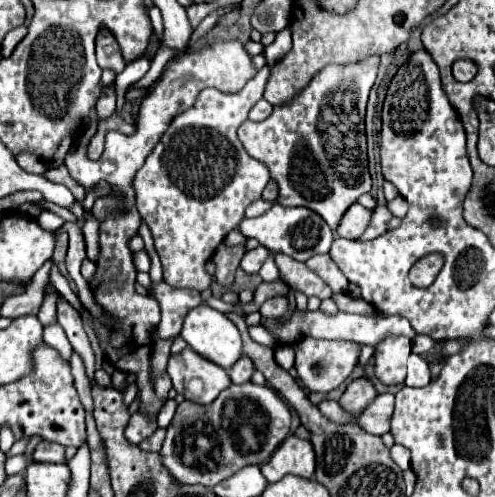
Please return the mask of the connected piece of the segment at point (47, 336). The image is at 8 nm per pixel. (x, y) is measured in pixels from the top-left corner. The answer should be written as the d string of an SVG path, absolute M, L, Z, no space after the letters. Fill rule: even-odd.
M53 322L53 324L49 324L49 326L43 328L43 340L45 340L45 344L49 344L51 348L57 348L57 352L61 352L61 356L65 356L67 360L71 358L73 348L71 348L71 344L69 344L69 340L67 340L63 328L61 328L57 322Z

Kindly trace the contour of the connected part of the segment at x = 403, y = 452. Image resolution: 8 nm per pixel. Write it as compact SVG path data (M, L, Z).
M394 444L390 448L390 454L393 461L401 468L402 471L407 470L411 466L411 455L405 447Z

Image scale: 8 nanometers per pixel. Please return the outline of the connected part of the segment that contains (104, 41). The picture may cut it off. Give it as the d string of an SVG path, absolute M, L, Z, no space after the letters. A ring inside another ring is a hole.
M99 32L97 36L97 62L101 68L109 68L115 74L121 74L125 68L125 60L121 60L117 40L113 40L113 34L109 32Z

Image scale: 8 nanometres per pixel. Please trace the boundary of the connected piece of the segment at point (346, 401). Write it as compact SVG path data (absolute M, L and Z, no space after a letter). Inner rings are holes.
M359 378L359 380L353 380L353 382L349 384L349 388L345 390L345 394L343 394L343 398L339 400L339 404L341 404L347 412L351 412L353 416L359 416L359 412L363 412L363 410L371 404L371 400L373 400L375 396L377 396L377 394L375 394L373 384L371 384L367 378Z

